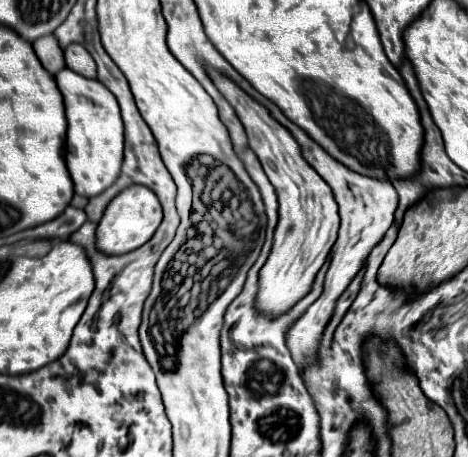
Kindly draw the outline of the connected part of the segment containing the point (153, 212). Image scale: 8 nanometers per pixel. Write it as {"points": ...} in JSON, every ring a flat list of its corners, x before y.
{"points":[[121,191,105,209,97,231,95,231,95,245,105,255,125,255,129,251,135,251,143,243,151,239,155,229,161,223,161,205,153,191]]}

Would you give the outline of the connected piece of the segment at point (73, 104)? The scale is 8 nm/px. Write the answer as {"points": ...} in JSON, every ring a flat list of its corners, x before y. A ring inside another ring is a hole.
{"points":[[67,67,55,75,55,81,63,95,67,115,65,163,73,181,73,191,81,197,95,197,103,193,119,177,121,171,123,121,119,115,119,105,113,99,111,91,97,79,83,79]]}

